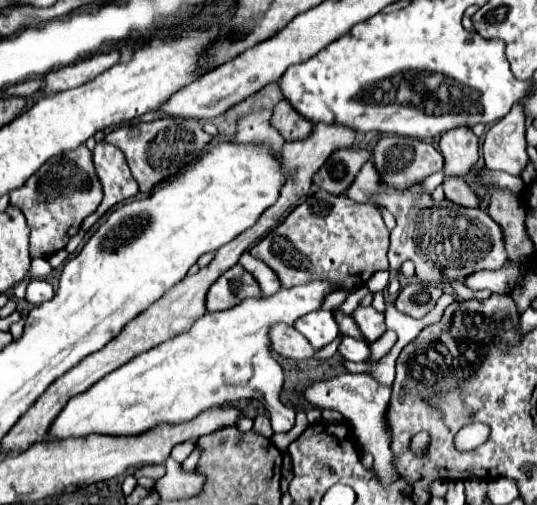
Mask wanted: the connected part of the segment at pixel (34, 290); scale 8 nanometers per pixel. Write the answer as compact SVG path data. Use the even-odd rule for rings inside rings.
M31 279L27 285L27 293L25 293L25 301L29 305L41 305L45 301L49 301L53 297L53 287L47 281L41 279Z

